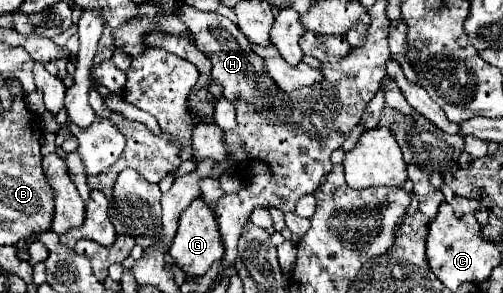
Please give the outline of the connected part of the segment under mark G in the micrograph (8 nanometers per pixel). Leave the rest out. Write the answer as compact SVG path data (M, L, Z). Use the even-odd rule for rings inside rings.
M196 198L184 212L178 224L178 232L174 238L174 244L170 248L170 256L174 258L174 262L178 264L178 268L184 274L194 274L194 276L204 276L206 270L212 266L214 260L222 258L224 248L220 242L220 232L218 232L218 224L216 218L212 214L212 210L208 208L208 204L200 198Z

